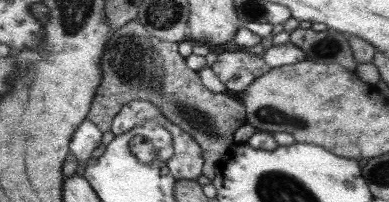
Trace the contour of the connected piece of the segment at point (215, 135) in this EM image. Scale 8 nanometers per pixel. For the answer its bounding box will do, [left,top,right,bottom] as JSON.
[86,19,246,179]

